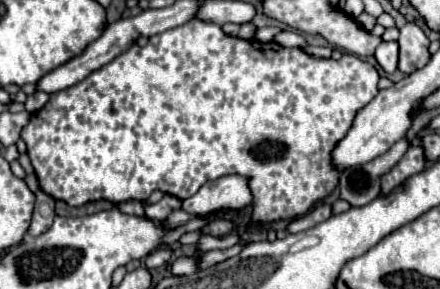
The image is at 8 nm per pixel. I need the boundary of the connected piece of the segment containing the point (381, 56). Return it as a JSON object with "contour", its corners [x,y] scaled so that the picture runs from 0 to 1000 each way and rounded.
{"contour":[[[868,142],[850,183],[859,225],[877,246],[877,253],[895,253],[900,225],[905,225],[905,149],[900,142]]]}

